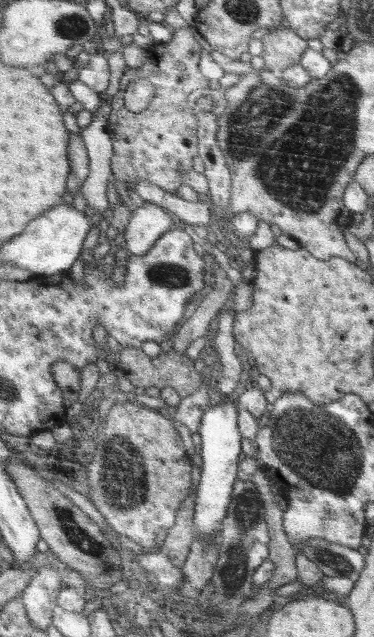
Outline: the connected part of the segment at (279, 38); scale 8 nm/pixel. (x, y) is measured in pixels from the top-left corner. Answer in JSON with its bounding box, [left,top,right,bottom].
[260,26,308,72]

